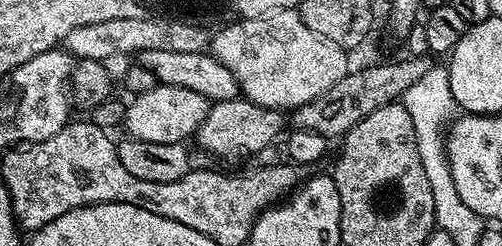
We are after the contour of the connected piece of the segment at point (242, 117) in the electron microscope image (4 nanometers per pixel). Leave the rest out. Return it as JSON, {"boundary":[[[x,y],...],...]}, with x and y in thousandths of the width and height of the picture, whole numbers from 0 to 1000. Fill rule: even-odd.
{"boundary":[[[484,398],[434,407],[416,435],[410,480],[402,480],[388,565],[398,565],[398,602],[432,634],[438,650],[500,654],[514,610],[552,581],[570,520],[570,472],[556,439],[524,439]],[[558,533],[560,553],[558,553]]]}

